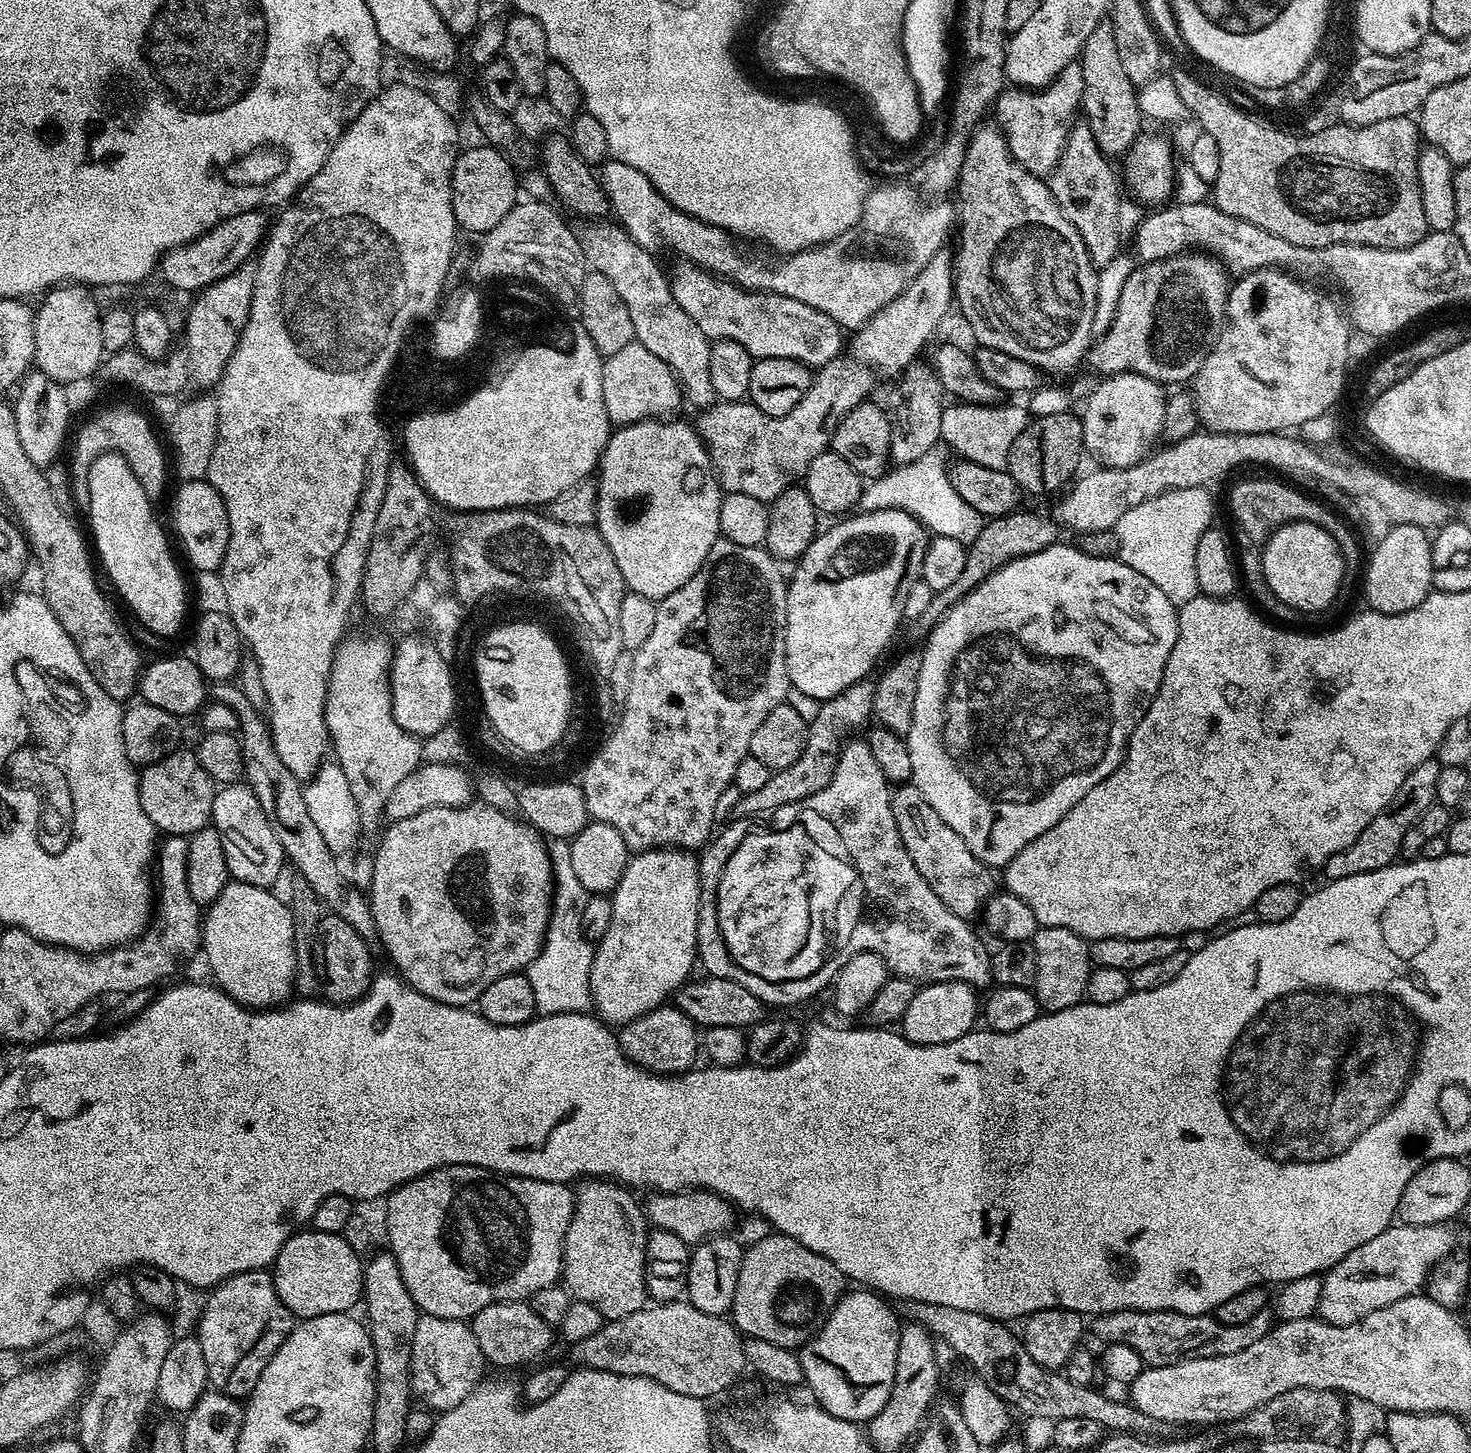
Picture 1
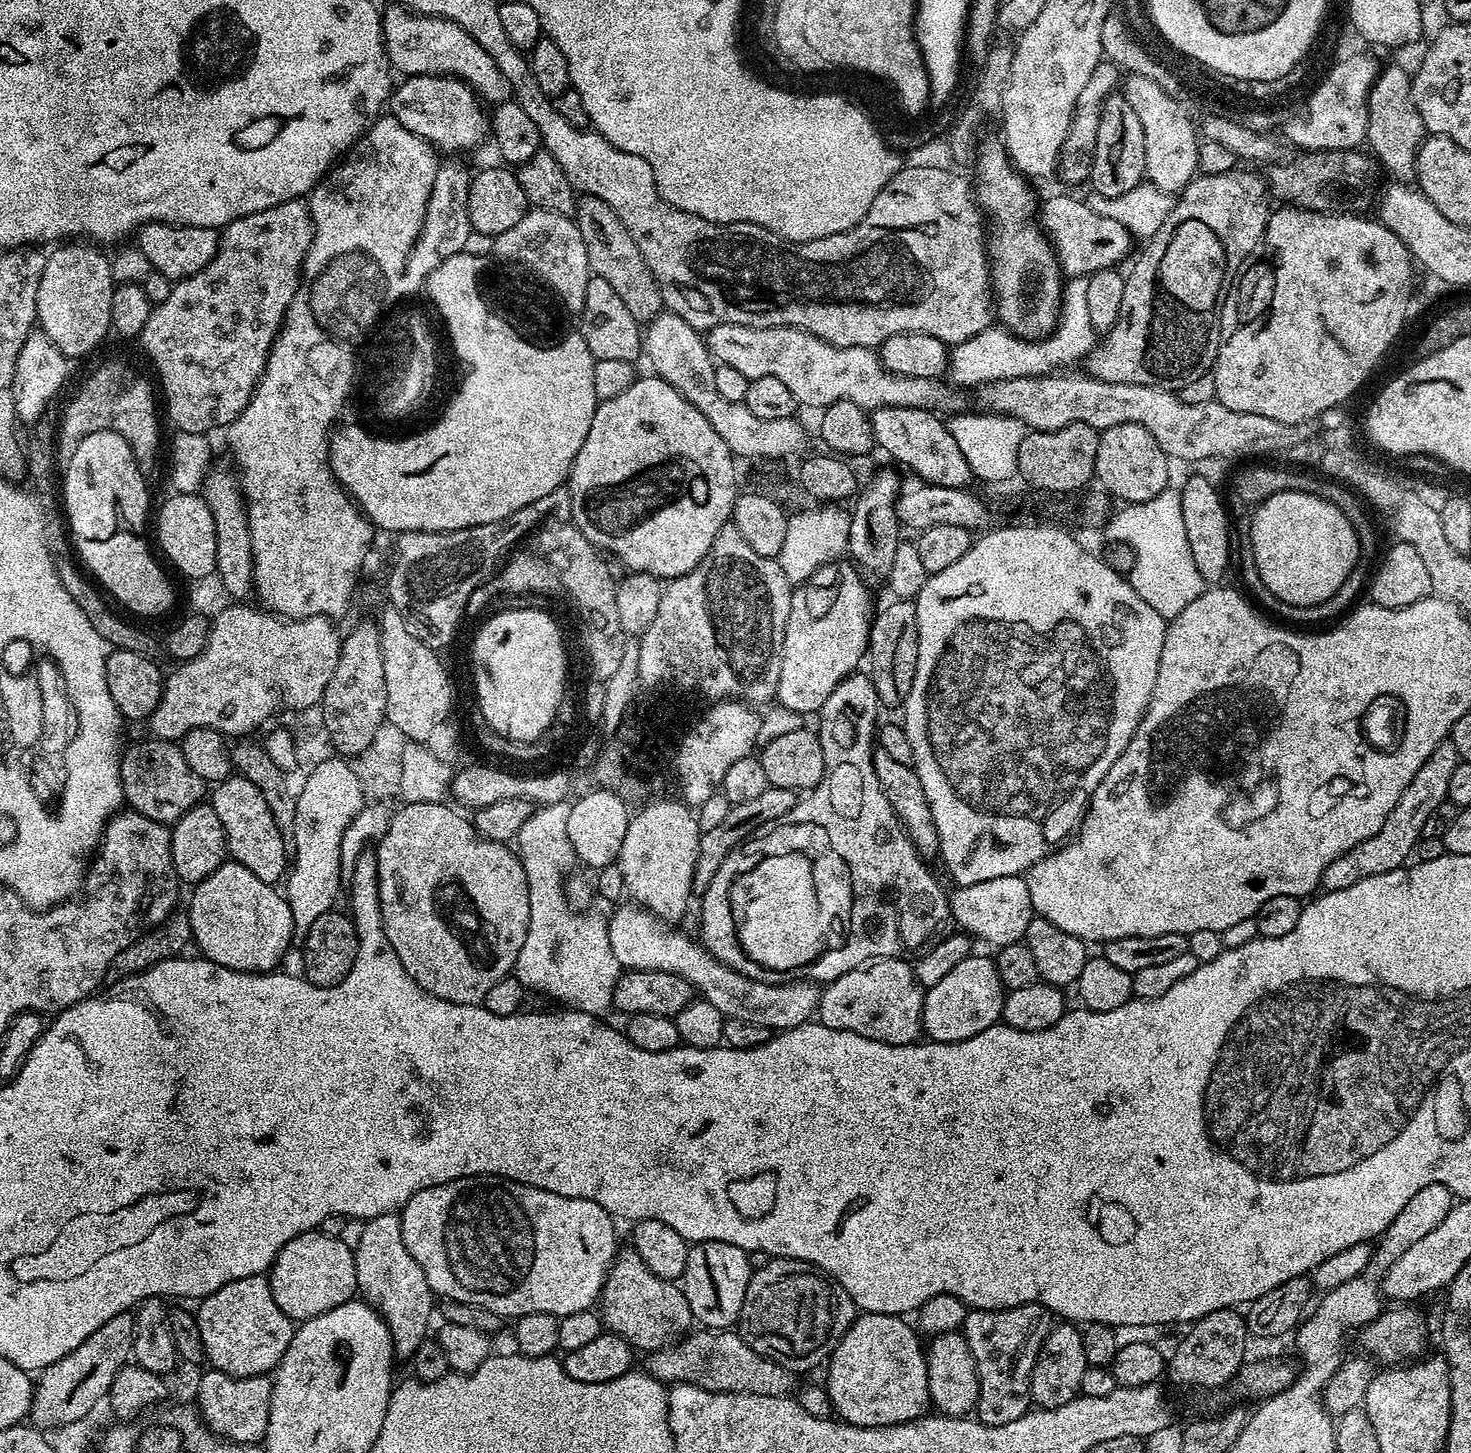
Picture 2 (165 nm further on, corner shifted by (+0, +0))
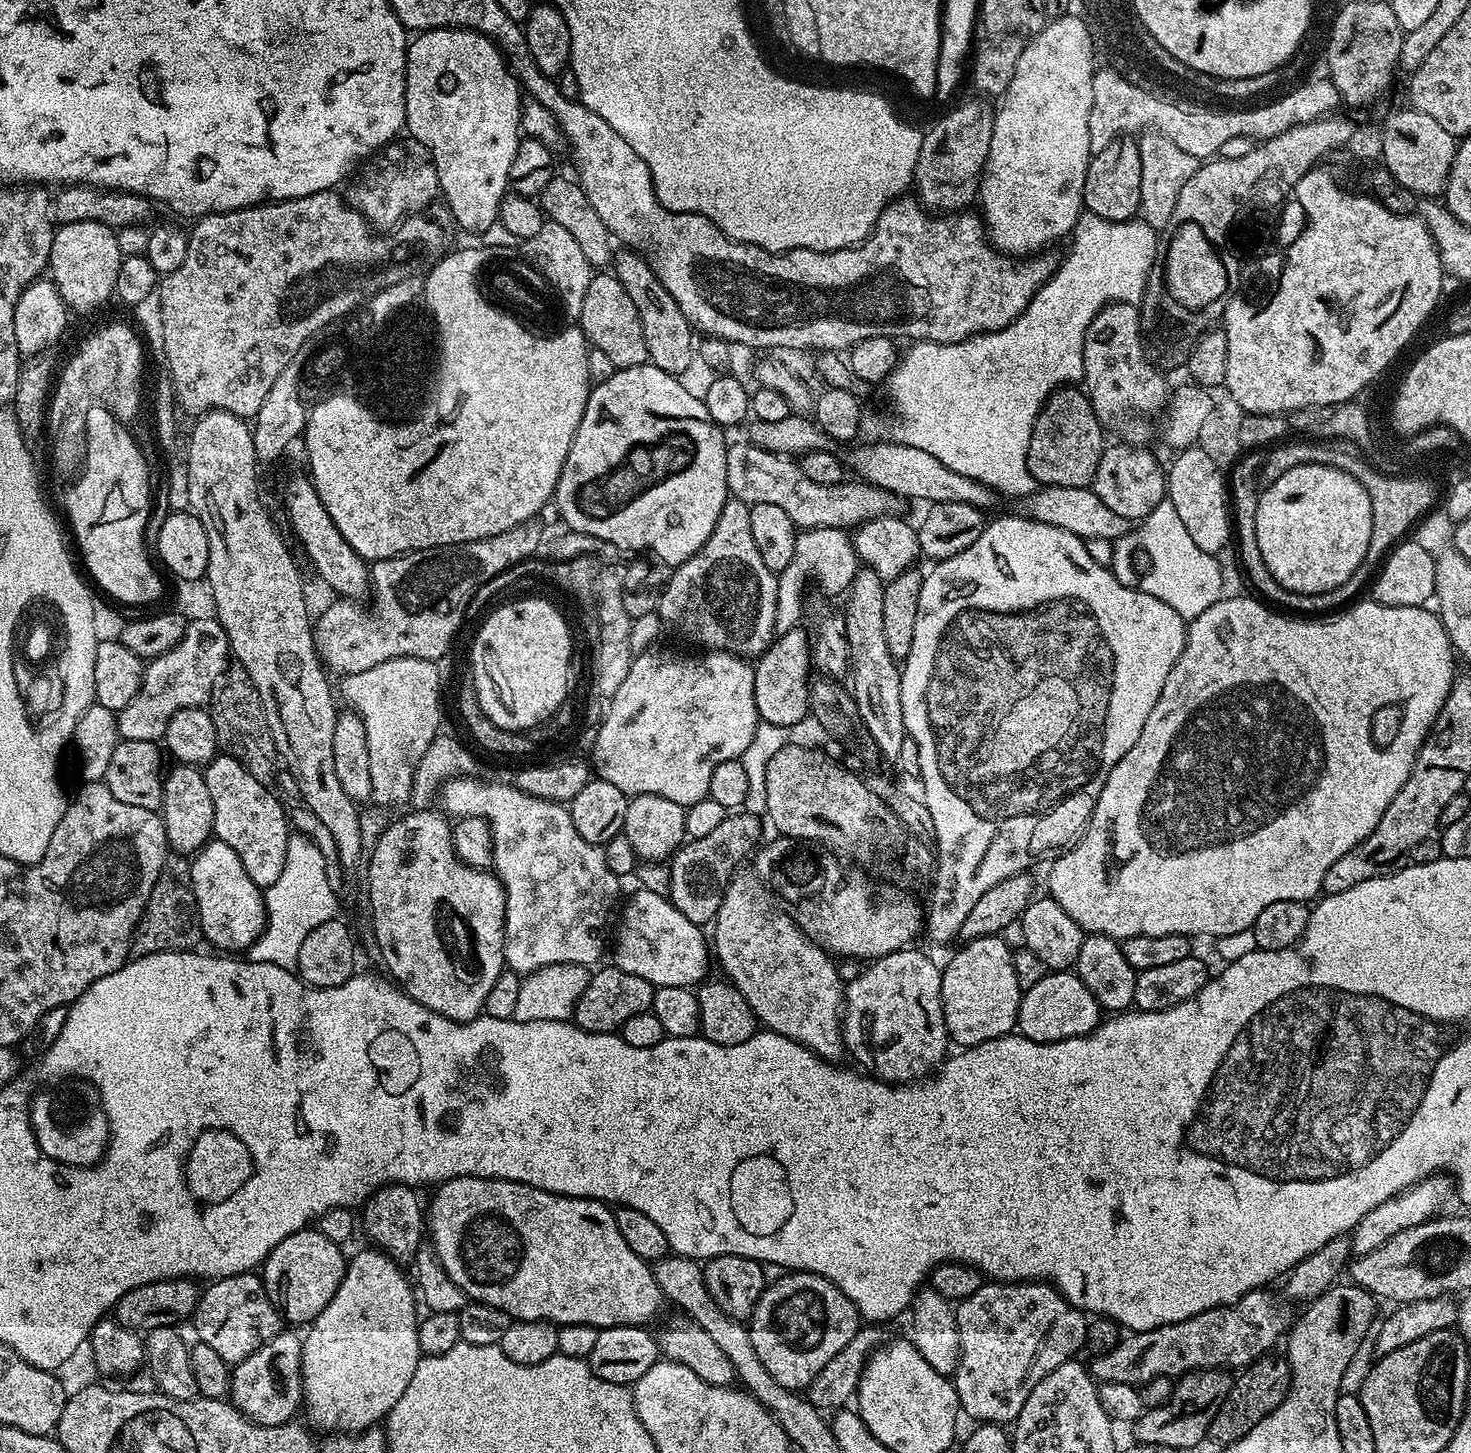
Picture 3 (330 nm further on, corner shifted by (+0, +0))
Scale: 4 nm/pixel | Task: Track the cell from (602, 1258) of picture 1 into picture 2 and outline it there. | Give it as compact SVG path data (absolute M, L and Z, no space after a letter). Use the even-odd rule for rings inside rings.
M635 1250L621 1251L616 1260L612 1263L612 1269L608 1271L608 1277L604 1288L600 1291L598 1311L603 1327L613 1332L615 1336L621 1336L633 1349L644 1351L644 1354L651 1354L660 1348L666 1348L675 1344L693 1327L692 1311L690 1302L686 1302L686 1294L679 1283L663 1280L653 1274L642 1262L642 1258Z

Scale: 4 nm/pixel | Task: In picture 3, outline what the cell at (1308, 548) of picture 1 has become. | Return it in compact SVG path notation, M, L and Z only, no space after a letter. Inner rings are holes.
M1303 464L1286 470L1278 482L1274 482L1260 496L1256 515L1258 550L1266 570L1283 588L1301 592L1307 596L1322 594L1342 586L1350 574L1366 557L1372 533L1372 511L1370 494L1358 482L1342 470L1329 464Z

